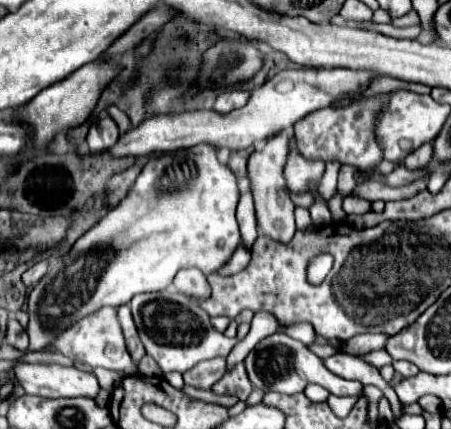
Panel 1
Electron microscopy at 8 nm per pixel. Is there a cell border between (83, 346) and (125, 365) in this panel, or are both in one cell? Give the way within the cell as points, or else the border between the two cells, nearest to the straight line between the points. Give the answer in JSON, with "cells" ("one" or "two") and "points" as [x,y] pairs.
{"cells":"one","points":[[105,361]]}

